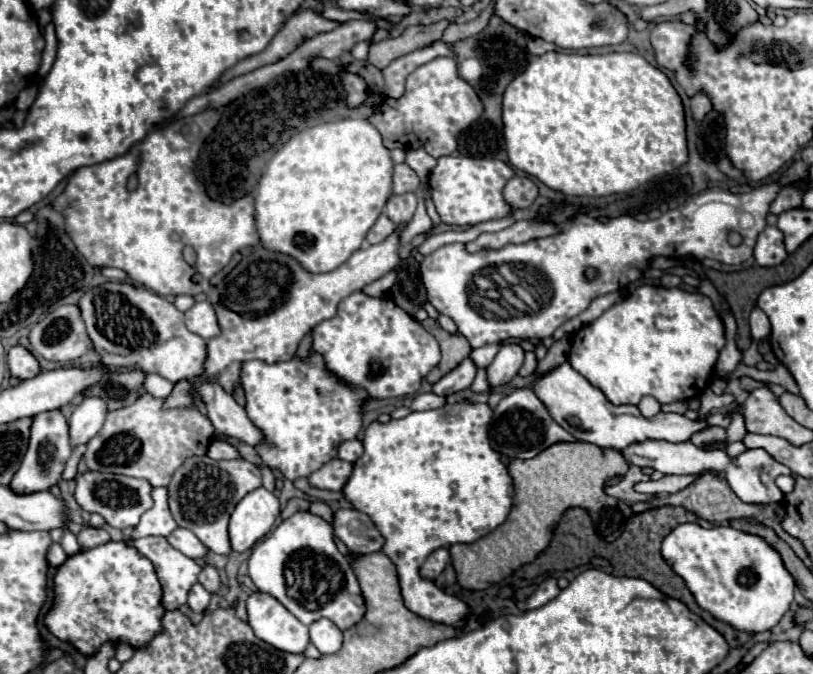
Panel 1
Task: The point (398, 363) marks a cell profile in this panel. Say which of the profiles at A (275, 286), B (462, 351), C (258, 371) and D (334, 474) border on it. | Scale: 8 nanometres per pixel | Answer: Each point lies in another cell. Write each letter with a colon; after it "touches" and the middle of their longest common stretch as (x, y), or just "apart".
A: touches (336, 308)
B: touches (438, 346)
C: touches (337, 376)
D: apart

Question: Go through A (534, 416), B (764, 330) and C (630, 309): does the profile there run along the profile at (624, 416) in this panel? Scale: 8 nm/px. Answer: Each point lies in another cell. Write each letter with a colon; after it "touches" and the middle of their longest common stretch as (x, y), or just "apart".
A: touches (551, 416)
B: apart
C: touches (597, 387)

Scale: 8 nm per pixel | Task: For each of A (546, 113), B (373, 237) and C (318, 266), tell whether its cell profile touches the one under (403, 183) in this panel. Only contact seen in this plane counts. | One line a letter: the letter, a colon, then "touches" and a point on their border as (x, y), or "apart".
A: apart
B: apart
C: touches (391, 180)

